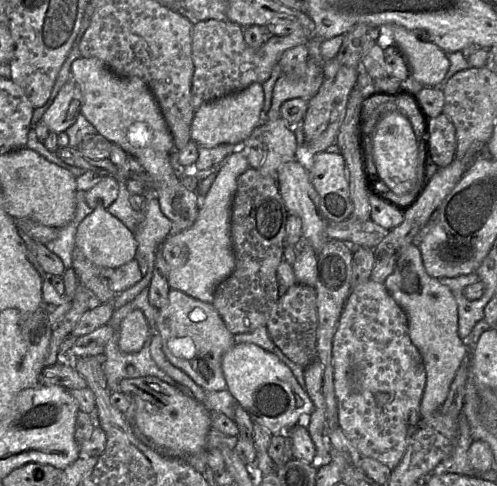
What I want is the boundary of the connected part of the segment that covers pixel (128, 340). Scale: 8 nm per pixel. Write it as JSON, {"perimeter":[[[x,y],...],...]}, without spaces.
{"perimeter":[[[133,310],[121,322],[118,345],[124,353],[139,352],[146,343],[150,328],[144,313]]]}

